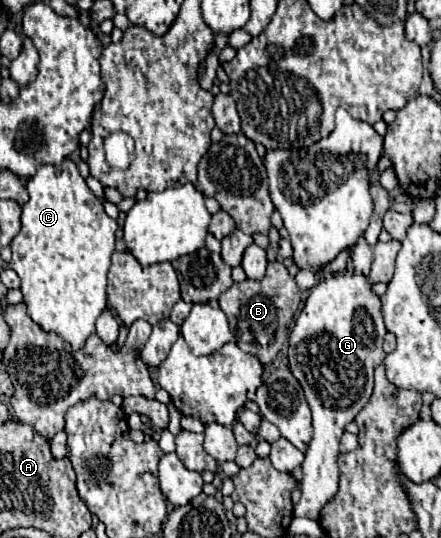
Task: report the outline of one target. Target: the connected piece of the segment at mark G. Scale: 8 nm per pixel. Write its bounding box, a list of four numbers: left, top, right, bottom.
[289,271,387,519]

